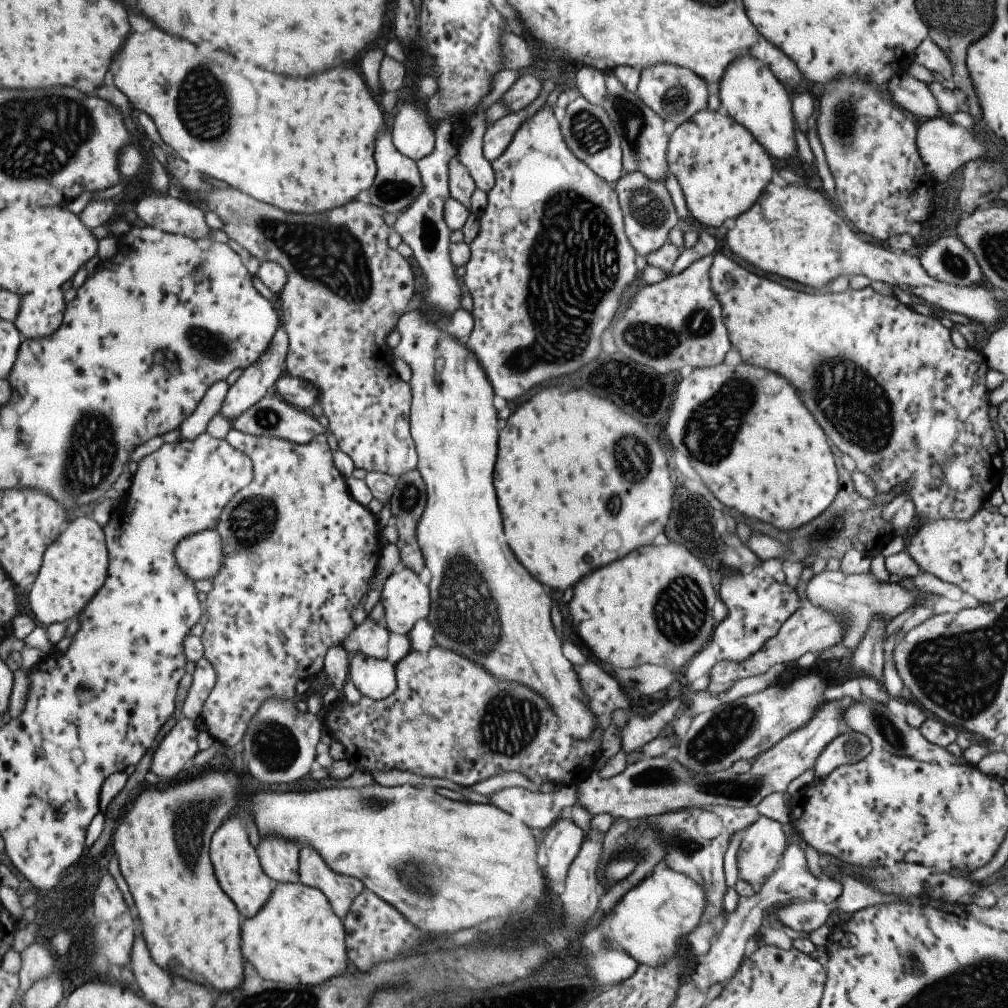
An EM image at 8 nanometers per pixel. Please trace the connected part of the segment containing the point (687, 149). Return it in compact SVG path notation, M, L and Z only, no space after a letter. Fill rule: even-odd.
M703 108L695 112L689 120L677 125L669 135L667 144L667 166L683 194L685 206L703 229L715 232L725 220L735 220L749 210L751 204L759 198L763 188L770 182L773 174L773 158L755 141L741 124L737 124L725 112Z

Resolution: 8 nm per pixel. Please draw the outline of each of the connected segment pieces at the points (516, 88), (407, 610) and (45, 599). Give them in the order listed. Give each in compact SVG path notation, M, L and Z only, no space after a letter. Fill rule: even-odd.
M521 74L509 86L509 90L501 96L501 102L505 104L509 113L519 112L525 106L528 106L537 96L542 89L542 81L535 78L531 74Z
M403 568L399 572L393 572L385 578L381 586L379 604L383 608L385 628L391 634L408 634L417 623L417 620L426 619L430 608L430 595L428 586L425 586L418 578L418 574L411 572L409 568Z
M79 516L66 523L56 540L44 551L38 574L31 589L27 590L29 610L37 625L45 628L54 623L69 622L77 616L105 582L108 564L103 530L93 519Z

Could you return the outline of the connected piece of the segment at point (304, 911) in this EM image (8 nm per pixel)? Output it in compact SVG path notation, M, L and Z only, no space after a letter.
M299 882L276 884L261 910L253 918L241 920L240 926L241 956L255 968L262 980L287 985L313 986L345 972L350 967L345 952L345 930L341 920L335 916L329 902L319 890Z

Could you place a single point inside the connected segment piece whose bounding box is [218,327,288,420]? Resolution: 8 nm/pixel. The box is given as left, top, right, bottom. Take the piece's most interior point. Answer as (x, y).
(257, 380)

